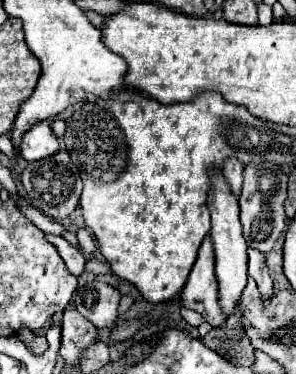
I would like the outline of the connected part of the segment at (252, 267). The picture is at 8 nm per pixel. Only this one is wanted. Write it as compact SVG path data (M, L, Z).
M249 248L249 276L257 282L261 294L265 298L269 298L273 294L273 282L269 278L269 270L265 266L265 256L253 248Z

